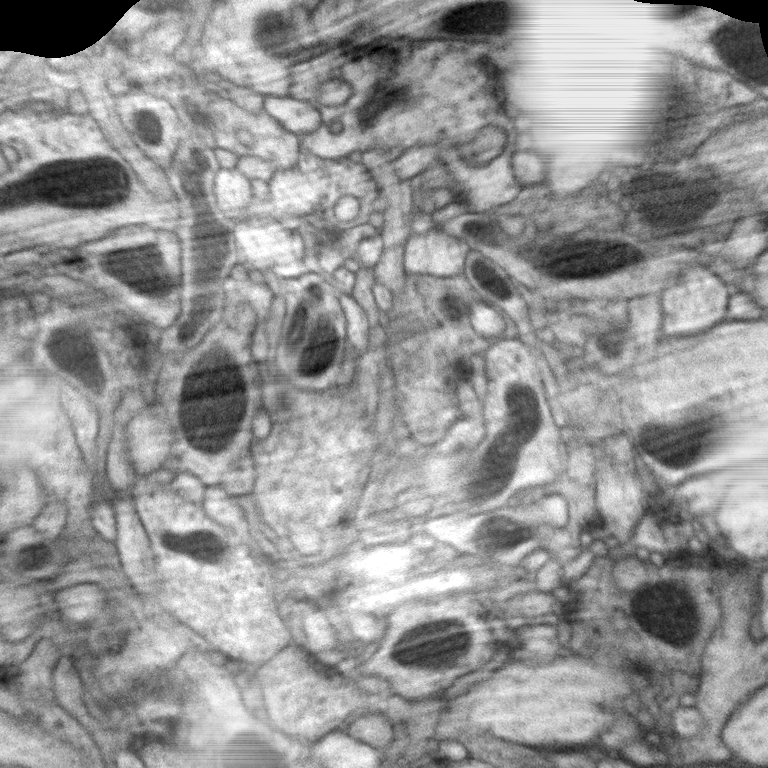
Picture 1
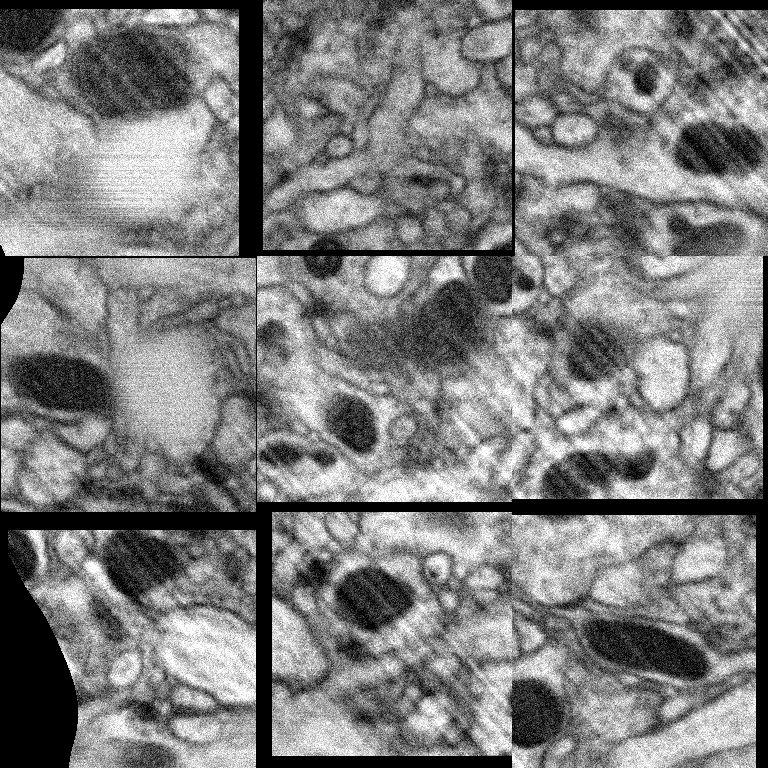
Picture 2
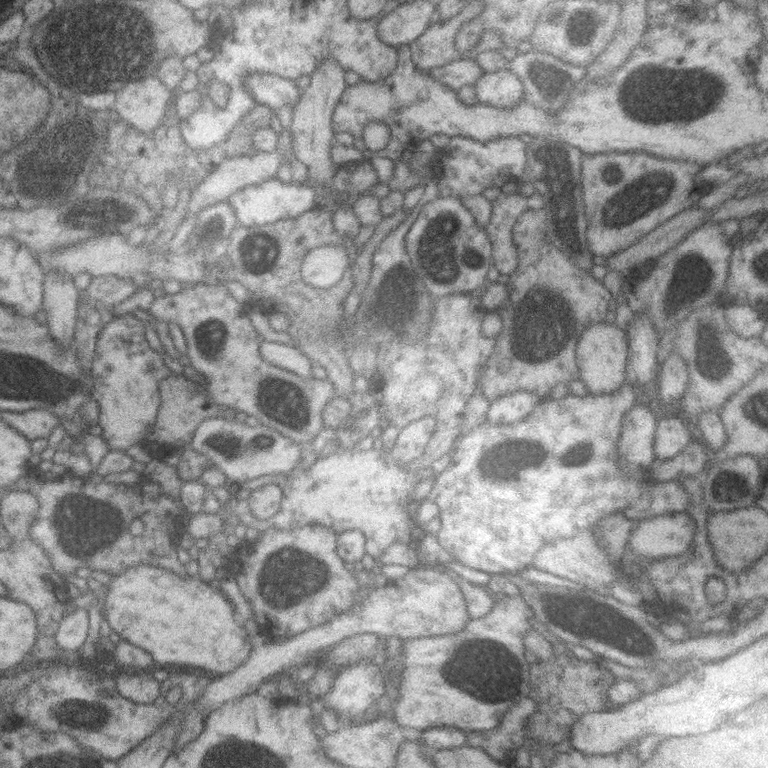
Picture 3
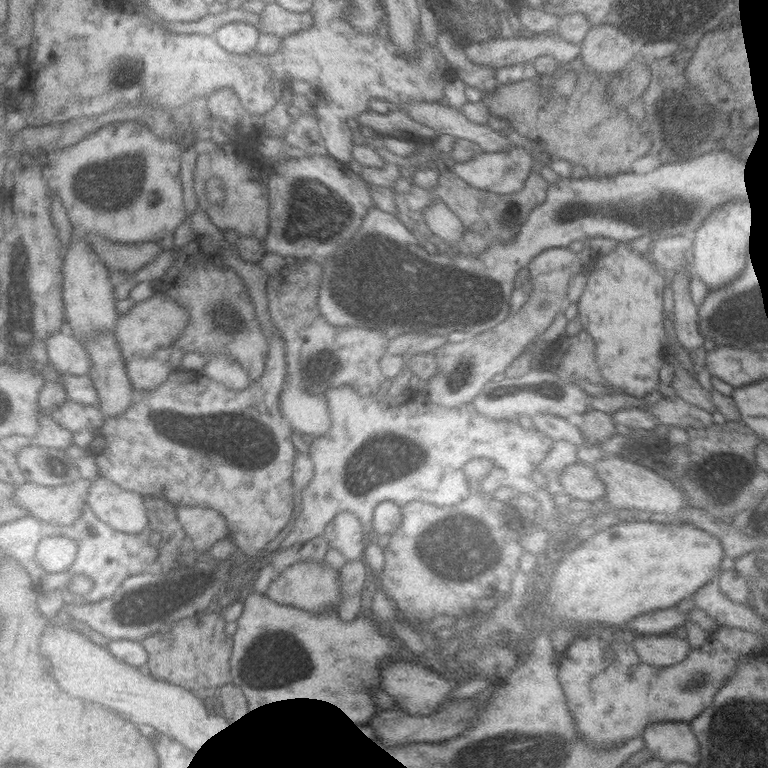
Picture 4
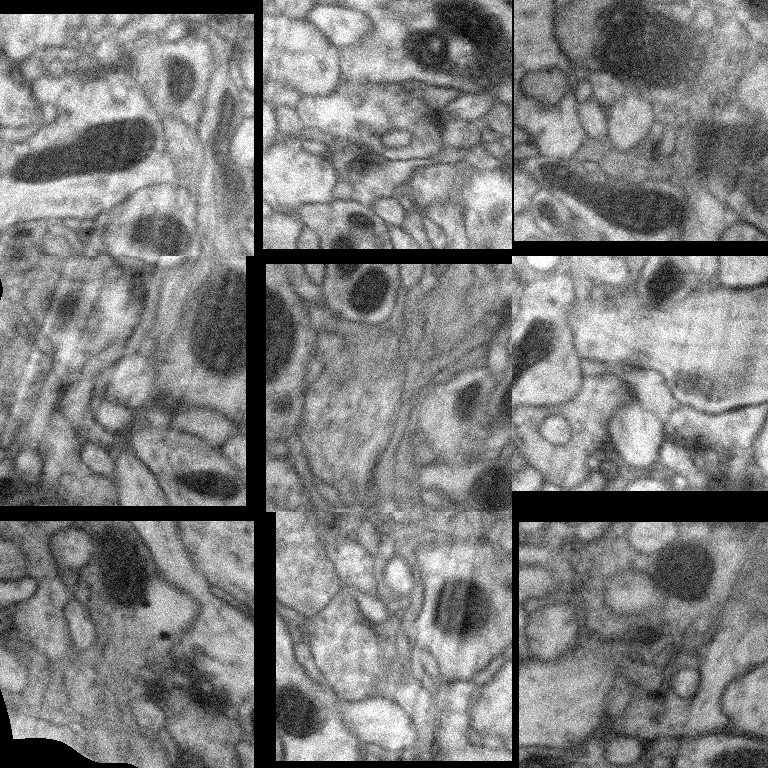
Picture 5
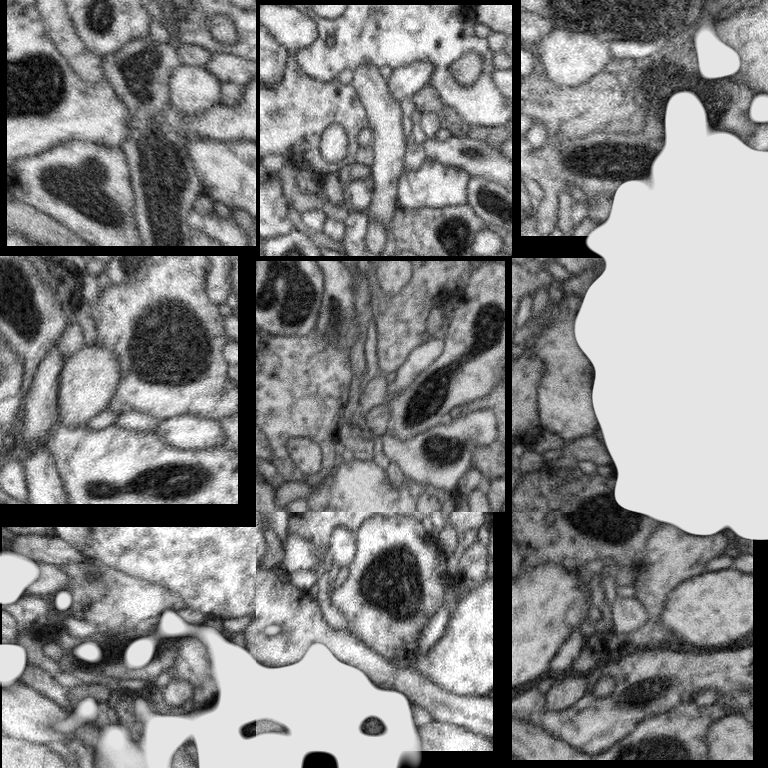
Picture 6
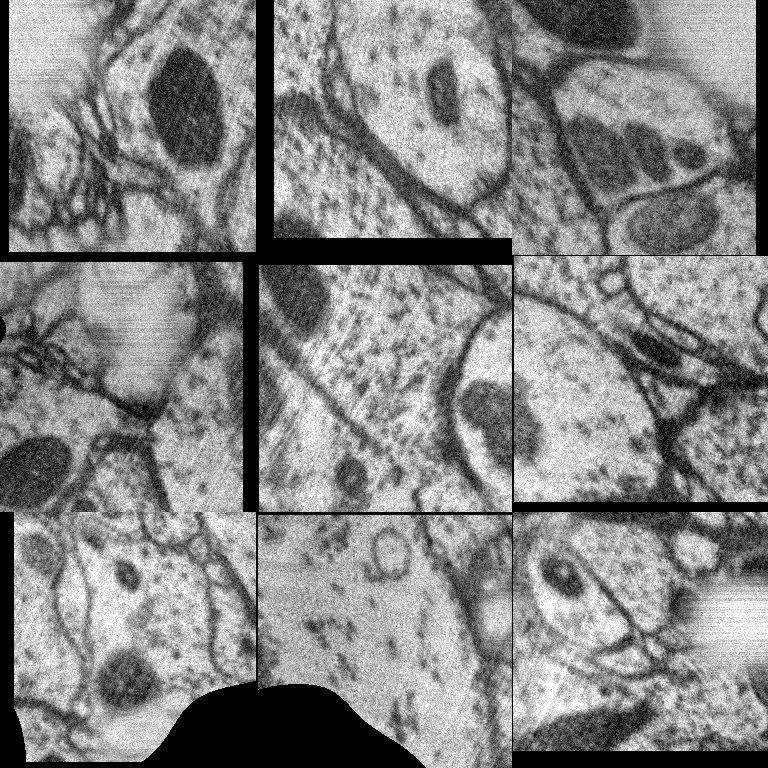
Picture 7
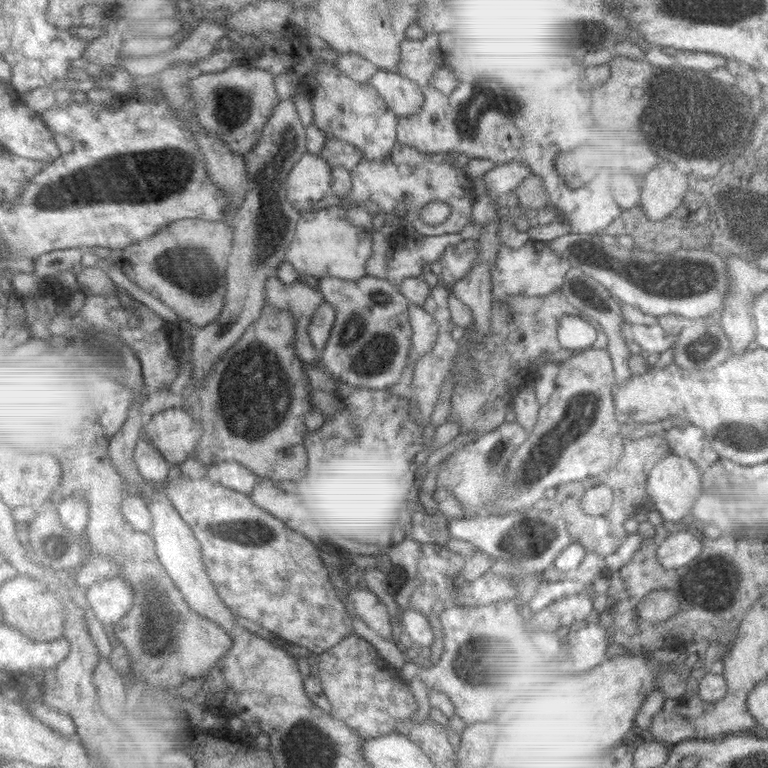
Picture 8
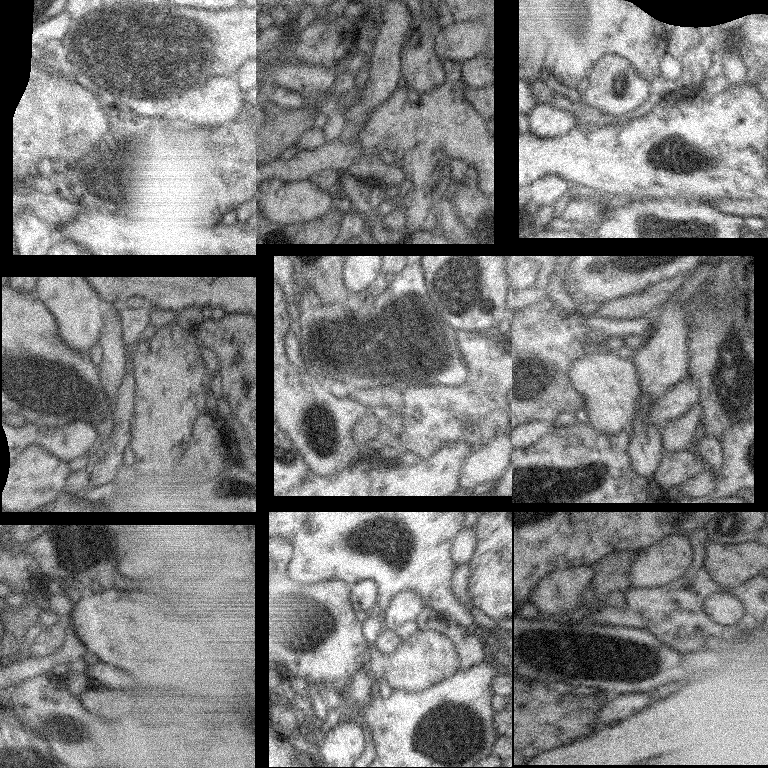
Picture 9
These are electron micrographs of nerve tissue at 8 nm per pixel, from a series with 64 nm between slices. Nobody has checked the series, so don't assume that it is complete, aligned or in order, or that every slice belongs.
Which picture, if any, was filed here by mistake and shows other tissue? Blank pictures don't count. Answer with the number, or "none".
7

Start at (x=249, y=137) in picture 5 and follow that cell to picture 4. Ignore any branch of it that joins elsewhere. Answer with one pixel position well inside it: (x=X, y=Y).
(x=240, y=38)

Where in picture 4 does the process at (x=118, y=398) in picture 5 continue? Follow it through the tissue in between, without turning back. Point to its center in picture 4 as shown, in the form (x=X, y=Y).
(x=148, y=333)

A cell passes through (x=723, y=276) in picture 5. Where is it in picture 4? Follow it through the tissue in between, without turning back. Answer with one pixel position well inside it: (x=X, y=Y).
(x=719, y=247)

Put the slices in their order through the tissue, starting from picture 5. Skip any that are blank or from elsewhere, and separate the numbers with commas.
5, 8, 1, 6, 3, 2, 9, 4

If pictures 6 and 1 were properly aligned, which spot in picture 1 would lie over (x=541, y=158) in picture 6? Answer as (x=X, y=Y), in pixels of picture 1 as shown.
(x=528, y=260)

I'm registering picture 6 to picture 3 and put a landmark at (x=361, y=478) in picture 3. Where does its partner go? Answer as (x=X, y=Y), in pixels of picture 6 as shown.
(x=349, y=490)

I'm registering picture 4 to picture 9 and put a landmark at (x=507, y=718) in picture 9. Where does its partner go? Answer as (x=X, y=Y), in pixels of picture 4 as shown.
(x=218, y=647)

